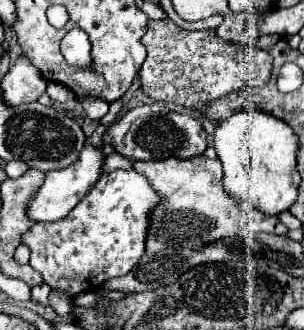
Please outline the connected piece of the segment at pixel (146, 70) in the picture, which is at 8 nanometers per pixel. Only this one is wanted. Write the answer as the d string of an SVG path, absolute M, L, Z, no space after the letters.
M169 18L149 20L143 44L147 48L147 60L139 72L143 92L153 100L181 104L189 110L205 108L211 100L245 86L265 86L273 68L273 58L261 48L225 42L215 30L183 30Z

